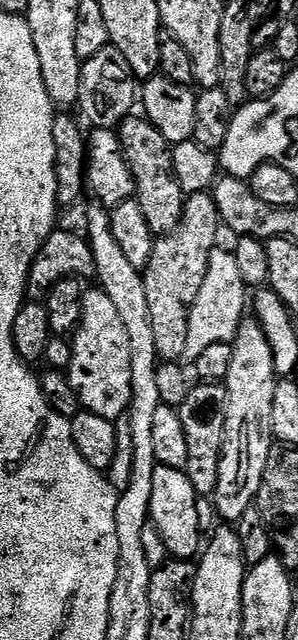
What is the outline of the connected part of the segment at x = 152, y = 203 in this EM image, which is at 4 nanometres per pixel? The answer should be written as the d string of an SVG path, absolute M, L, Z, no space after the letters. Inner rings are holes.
M130 113L116 132L123 145L123 157L127 157L127 165L137 186L137 204L139 209L143 209L143 217L147 217L147 225L151 225L151 233L155 237L170 235L181 223L187 198L179 185L179 177L175 177L171 144L159 129L155 129L155 125L137 113Z

